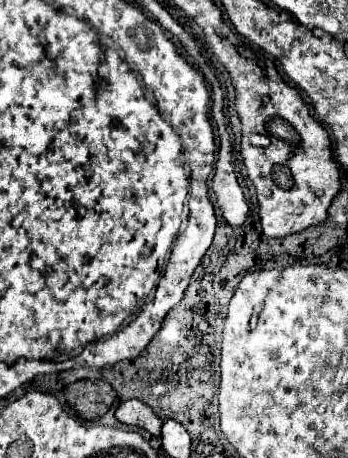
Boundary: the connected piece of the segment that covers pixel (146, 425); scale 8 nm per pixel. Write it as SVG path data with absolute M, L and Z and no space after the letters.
M125 400L117 406L115 410L115 418L121 422L121 424L127 424L127 426L137 426L137 428L143 428L147 430L149 434L153 436L159 436L161 434L161 420L155 416L155 412L143 404L141 400Z

